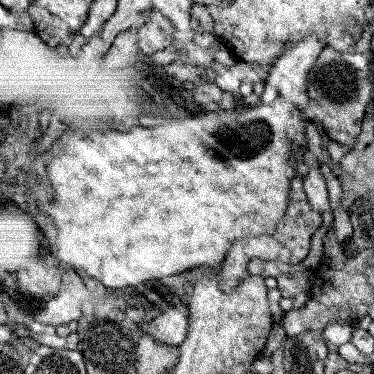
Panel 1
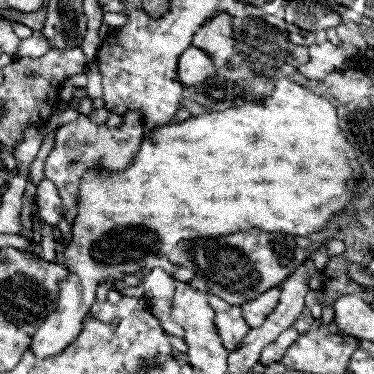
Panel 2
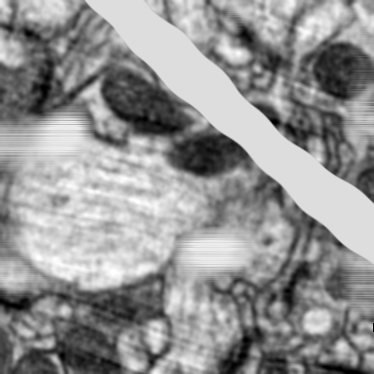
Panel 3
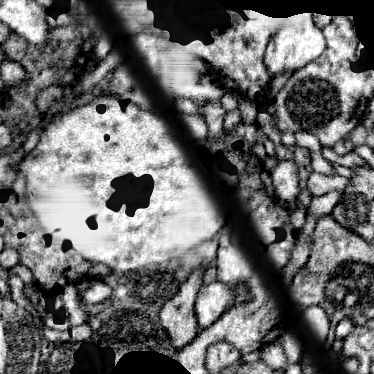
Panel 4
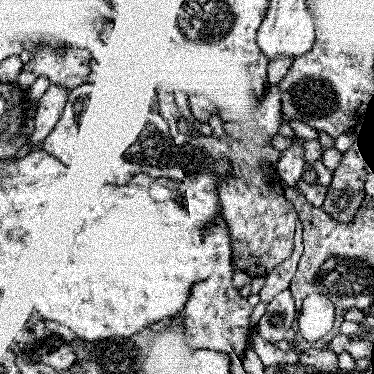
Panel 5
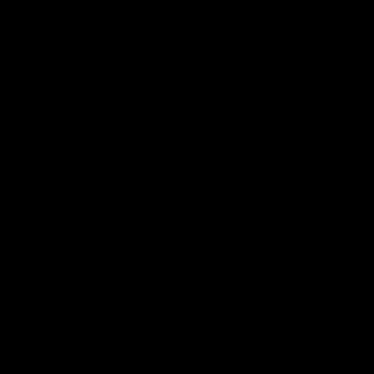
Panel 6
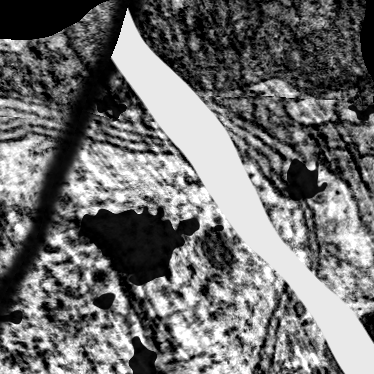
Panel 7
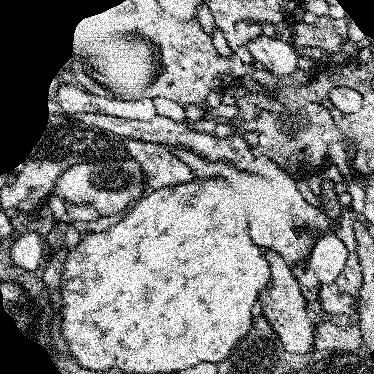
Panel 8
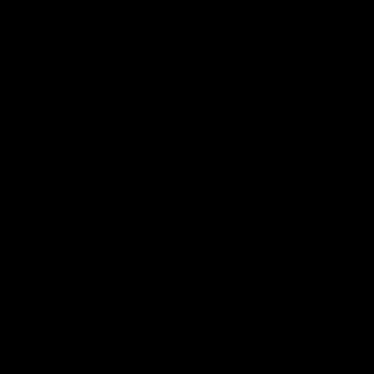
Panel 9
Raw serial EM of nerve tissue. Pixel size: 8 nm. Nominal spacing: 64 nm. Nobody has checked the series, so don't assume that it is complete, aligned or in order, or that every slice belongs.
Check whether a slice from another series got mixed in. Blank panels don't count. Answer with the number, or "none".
7

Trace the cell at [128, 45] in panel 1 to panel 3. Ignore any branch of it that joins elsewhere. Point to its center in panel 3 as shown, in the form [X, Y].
[100, 59]

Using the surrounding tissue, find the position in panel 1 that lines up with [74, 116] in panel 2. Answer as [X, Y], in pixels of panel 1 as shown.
[293, 268]

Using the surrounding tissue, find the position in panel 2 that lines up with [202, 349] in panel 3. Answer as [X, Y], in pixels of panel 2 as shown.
[138, 56]

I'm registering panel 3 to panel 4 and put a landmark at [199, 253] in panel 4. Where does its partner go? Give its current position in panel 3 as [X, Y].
[148, 285]

